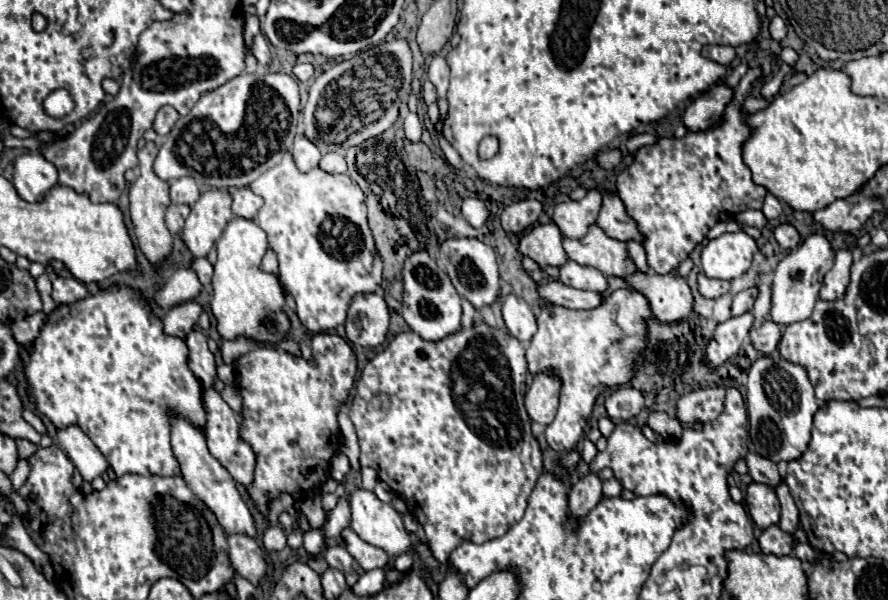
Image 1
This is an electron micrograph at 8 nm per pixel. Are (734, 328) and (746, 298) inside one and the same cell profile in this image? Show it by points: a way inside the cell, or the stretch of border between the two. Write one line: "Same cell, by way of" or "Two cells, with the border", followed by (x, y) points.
Two cells, with the border (733, 317), (738, 317), (742, 314), (745, 314), (746, 312), (752, 311)

